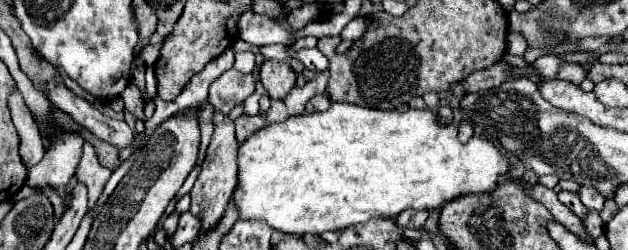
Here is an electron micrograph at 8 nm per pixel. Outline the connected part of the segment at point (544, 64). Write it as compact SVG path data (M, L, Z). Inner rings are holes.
M549 53L549 55L543 55L539 57L535 63L533 63L533 69L539 71L545 79L555 79L555 73L557 69L561 67L561 59L555 55L555 53Z

